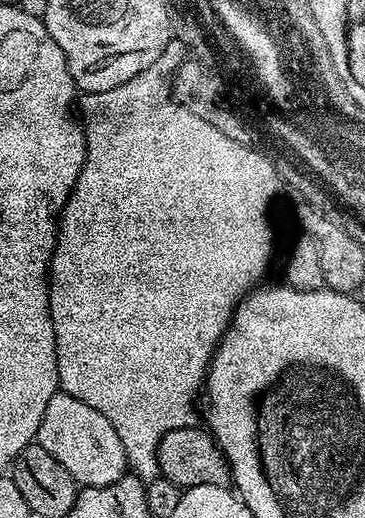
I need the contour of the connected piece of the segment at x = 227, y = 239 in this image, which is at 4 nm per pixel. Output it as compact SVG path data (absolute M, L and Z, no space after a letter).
M169 43L165 51L141 75L133 75L129 83L121 83L121 87L113 87L104 93L92 93L85 116L85 132L87 134L87 154L81 167L81 175L77 175L77 183L71 192L71 198L65 203L63 212L57 222L55 250L51 256L49 270L49 311L53 319L53 335L57 347L57 371L59 372L59 389L73 395L73 399L81 399L81 403L93 407L93 411L101 411L109 423L113 423L113 431L117 431L117 439L121 439L121 447L125 447L127 468L140 481L146 483L159 477L157 463L157 447L165 435L174 429L190 429L196 424L195 400L200 400L201 390L207 379L207 368L211 366L211 358L215 356L215 348L229 327L232 315L239 302L264 280L267 268L273 259L273 249L241 249L241 213L247 211L247 199L255 199L255 195L271 195L271 169L255 157L255 153L247 153L247 149L239 149L239 145L231 145L227 137L219 137L211 125L203 125L199 117L185 113L185 119L179 119L179 127L143 127L143 135L123 135L129 129L113 127L107 113L107 97L172 97L175 70L185 59L182 45Z

